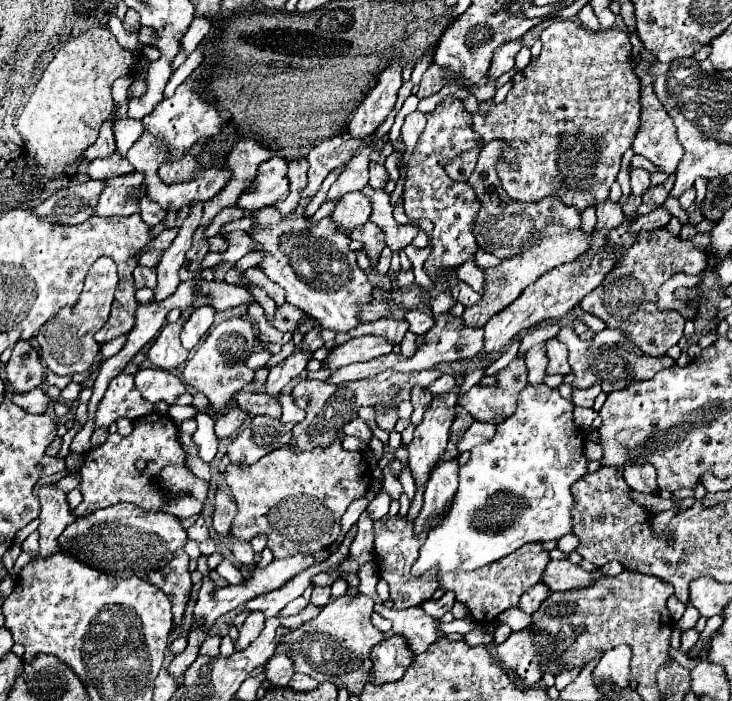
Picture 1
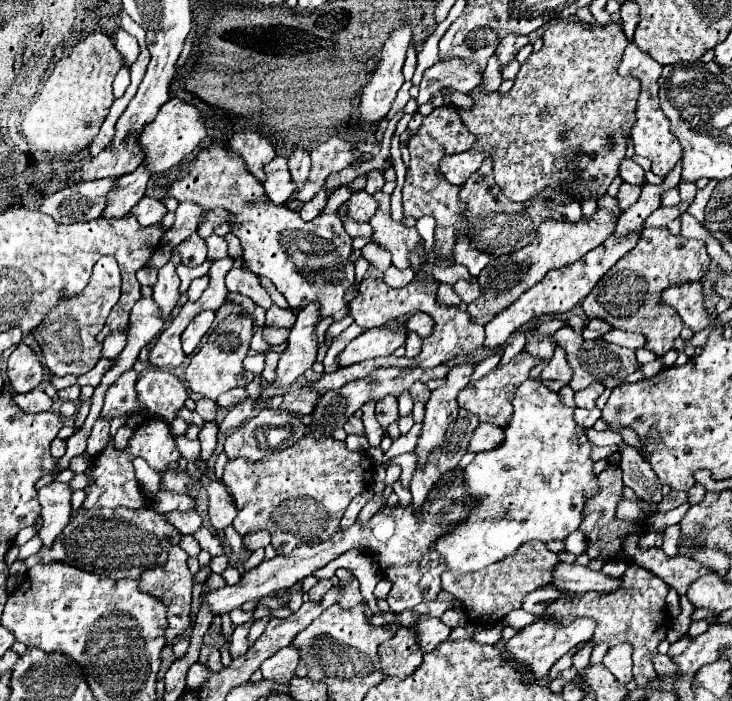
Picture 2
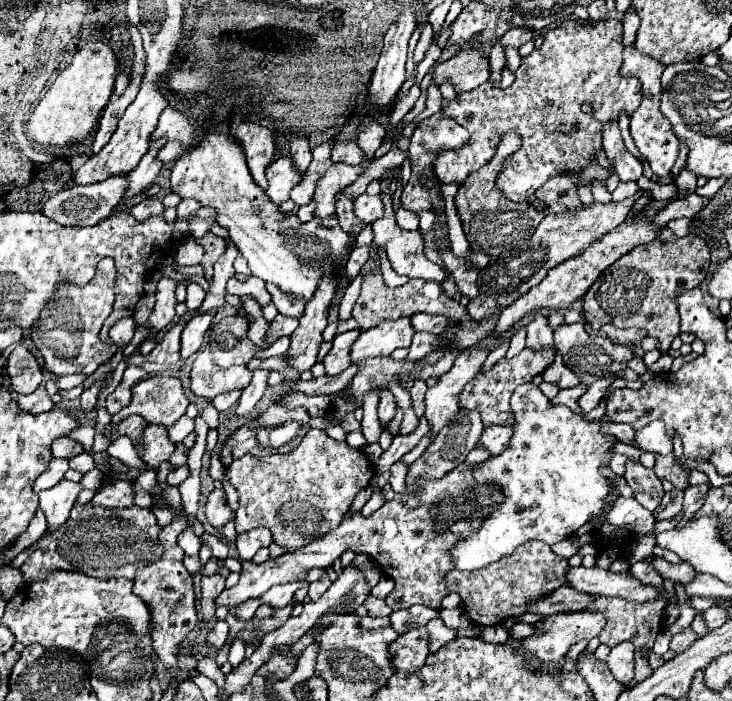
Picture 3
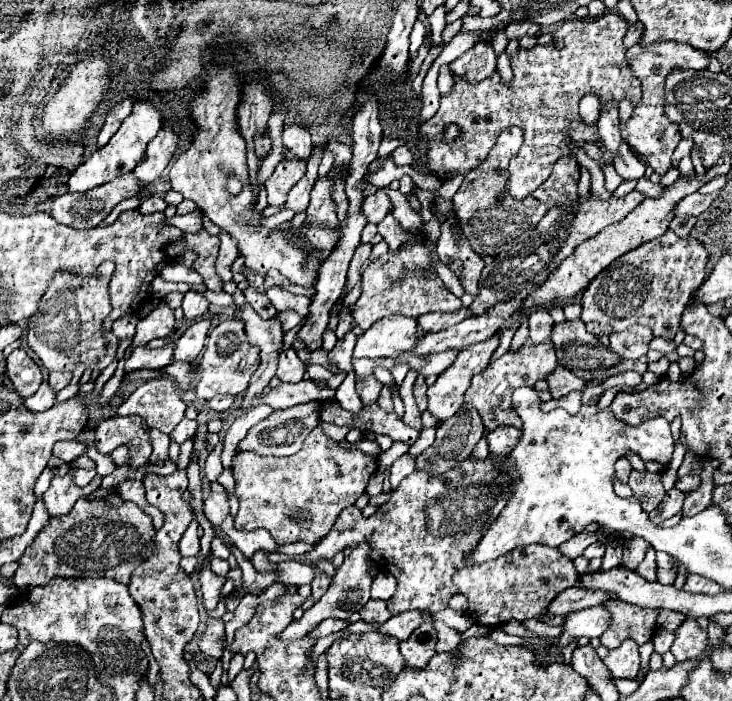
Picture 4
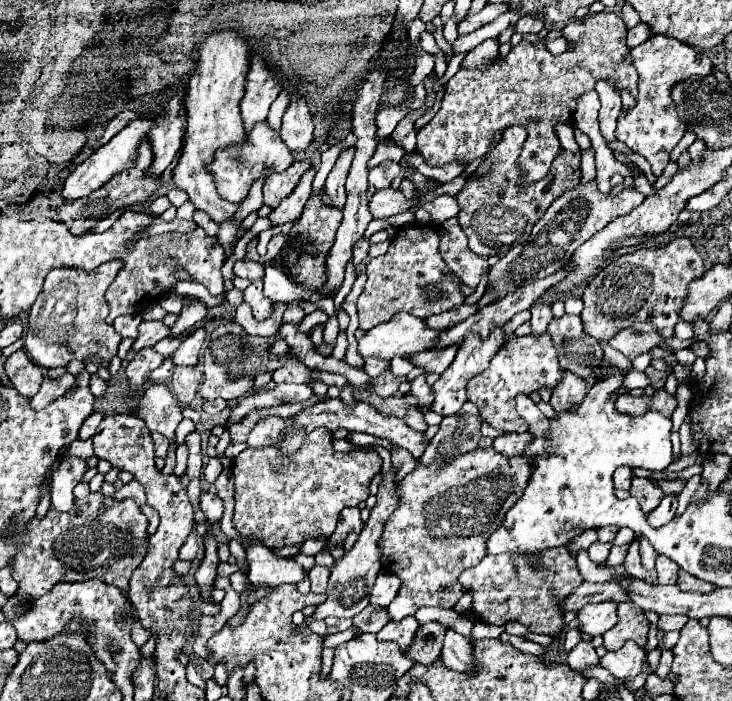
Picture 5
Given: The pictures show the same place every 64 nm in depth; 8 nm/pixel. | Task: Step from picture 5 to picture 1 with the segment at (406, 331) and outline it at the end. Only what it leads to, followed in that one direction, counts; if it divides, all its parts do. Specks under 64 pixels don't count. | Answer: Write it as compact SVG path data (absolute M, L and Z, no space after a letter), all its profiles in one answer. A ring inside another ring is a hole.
M360 336L360 338L352 338L340 346L334 346L326 360L322 362L322 368L328 370L338 370L342 366L348 366L352 362L368 362L372 358L378 358L382 354L390 354L392 352L392 344L384 338L378 336Z

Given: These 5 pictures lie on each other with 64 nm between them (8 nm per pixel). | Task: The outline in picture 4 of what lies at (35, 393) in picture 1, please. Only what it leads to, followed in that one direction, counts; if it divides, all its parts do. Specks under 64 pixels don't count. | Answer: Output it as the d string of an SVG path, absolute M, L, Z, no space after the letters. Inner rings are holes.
M42 382L36 394L24 398L24 406L30 408L30 412L46 412L54 406L54 396L56 392L48 386L48 382Z

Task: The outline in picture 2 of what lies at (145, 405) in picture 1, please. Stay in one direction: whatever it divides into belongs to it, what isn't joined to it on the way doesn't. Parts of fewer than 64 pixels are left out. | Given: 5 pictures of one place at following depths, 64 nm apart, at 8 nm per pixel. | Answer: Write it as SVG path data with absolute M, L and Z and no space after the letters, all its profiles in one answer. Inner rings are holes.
M128 370L108 388L100 418L112 420L116 416L132 416L132 414L146 416L146 410L138 408L138 394L134 392L136 380L138 374L134 370Z

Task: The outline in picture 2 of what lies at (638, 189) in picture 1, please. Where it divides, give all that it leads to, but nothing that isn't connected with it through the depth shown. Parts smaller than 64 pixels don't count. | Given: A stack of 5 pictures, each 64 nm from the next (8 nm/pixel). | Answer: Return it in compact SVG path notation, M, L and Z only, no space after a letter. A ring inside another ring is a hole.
M622 160L622 164L620 164L620 178L624 182L628 182L632 186L644 186L646 184L646 176L644 174L646 172L638 164L634 164L632 160Z

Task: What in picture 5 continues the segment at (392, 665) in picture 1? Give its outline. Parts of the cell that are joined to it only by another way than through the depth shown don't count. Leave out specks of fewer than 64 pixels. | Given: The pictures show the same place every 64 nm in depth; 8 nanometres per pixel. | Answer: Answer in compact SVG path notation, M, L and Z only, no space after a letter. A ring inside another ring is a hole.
M428 622L422 624L412 640L412 644L406 648L406 656L416 662L416 664L424 664L430 666L438 656L440 656L440 648L442 648L442 640L444 640L444 626L438 622Z

